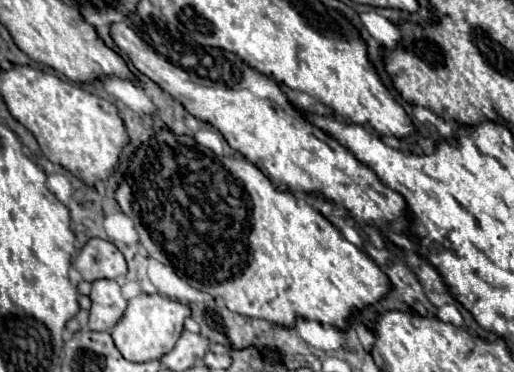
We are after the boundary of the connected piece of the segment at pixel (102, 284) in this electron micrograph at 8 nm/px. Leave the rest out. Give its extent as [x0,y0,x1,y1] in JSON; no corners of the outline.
[90,279,128,331]

